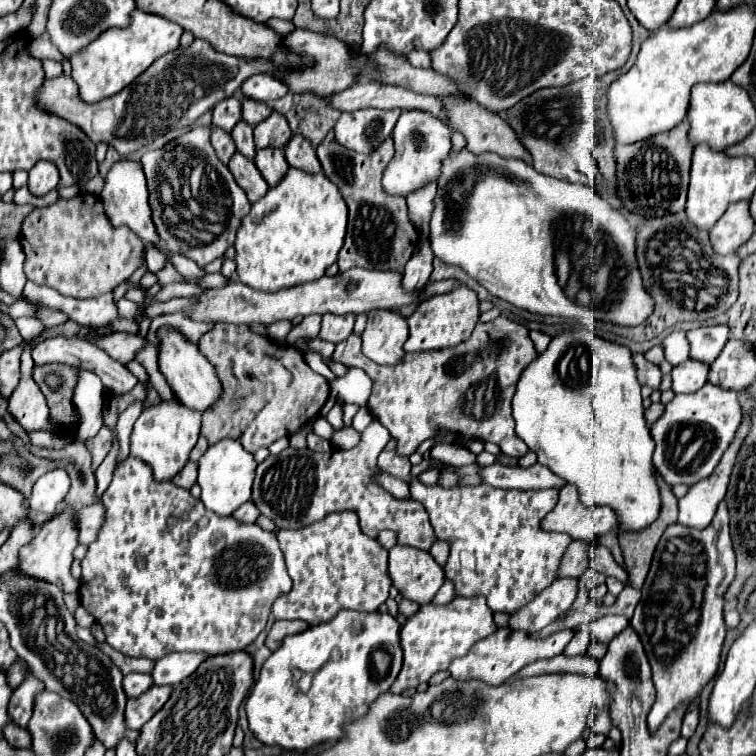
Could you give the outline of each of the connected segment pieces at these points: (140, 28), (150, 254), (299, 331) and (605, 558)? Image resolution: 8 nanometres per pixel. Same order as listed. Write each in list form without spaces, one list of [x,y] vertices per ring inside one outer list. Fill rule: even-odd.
[[[135,10],[131,28],[107,30],[89,46],[85,46],[81,52],[75,52],[71,56],[71,66],[73,66],[71,76],[79,86],[79,98],[85,104],[95,104],[103,98],[119,94],[139,74],[143,74],[153,64],[153,60],[157,60],[165,52],[171,52],[171,48],[177,48],[181,32],[183,30],[175,22],[169,22],[155,14]]]
[[[149,248],[149,250],[147,250],[147,268],[149,268],[149,272],[157,274],[163,266],[165,266],[165,256],[163,256],[163,252],[159,252],[159,250],[155,250],[155,248]]]
[[[319,314],[307,316],[301,324],[291,328],[291,334],[287,336],[287,342],[291,344],[291,342],[295,342],[299,336],[317,336],[317,334],[319,334],[319,324],[321,324],[321,316],[319,316]]]
[[[595,546],[589,550],[589,568],[597,570],[605,576],[613,576],[617,580],[621,580],[623,584],[627,584],[627,574],[623,572],[623,566],[617,566],[609,554],[607,548],[603,546]]]

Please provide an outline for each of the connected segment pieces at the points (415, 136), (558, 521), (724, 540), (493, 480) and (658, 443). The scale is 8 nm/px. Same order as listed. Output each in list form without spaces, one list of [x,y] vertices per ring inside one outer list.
[[[403,112],[391,134],[395,142],[395,156],[383,172],[383,190],[389,196],[403,196],[437,182],[441,176],[443,160],[451,154],[451,128],[427,116],[425,112]]]
[[[565,484],[559,490],[557,506],[541,522],[541,530],[563,532],[585,544],[611,532],[611,528],[615,528],[615,514],[609,508],[591,508],[591,512],[587,512],[587,508],[579,508],[579,500],[575,500],[575,488],[571,488],[571,484]]]
[[[727,502],[719,504],[713,522],[703,530],[679,528],[679,524],[673,524],[663,532],[657,550],[653,554],[651,570],[641,590],[643,596],[631,618],[631,628],[639,634],[645,646],[653,670],[653,684],[657,688],[655,704],[651,706],[651,712],[647,716],[647,724],[651,732],[657,730],[657,726],[667,718],[671,710],[675,710],[677,704],[681,704],[683,700],[695,700],[697,694],[703,690],[703,686],[717,674],[721,646],[725,640],[723,596],[729,584],[733,582],[733,578],[735,578],[735,554],[729,538]]]
[[[491,464],[487,468],[479,470],[481,482],[489,484],[493,488],[519,488],[519,490],[531,490],[531,488],[559,488],[563,486],[563,480],[555,476],[549,468],[543,468],[543,464],[535,464],[531,468],[521,466],[503,466],[503,464]]]
[[[693,360],[675,366],[671,372],[673,378],[671,390],[683,396],[675,396],[665,406],[661,418],[649,428],[651,438],[655,440],[653,454],[655,470],[671,486],[673,484],[693,486],[699,480],[709,478],[715,466],[719,464],[723,452],[727,450],[727,444],[733,440],[735,430],[741,424],[737,392],[725,392],[723,388],[711,388],[711,384],[705,384],[707,372],[709,372],[707,364],[695,364]]]

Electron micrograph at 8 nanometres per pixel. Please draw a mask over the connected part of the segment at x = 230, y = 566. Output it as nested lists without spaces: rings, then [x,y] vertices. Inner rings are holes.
[[[127,458],[123,464],[117,466],[113,472],[113,482],[105,490],[101,498],[105,506],[105,522],[97,534],[97,540],[87,546],[87,554],[81,560],[81,586],[79,586],[79,602],[81,606],[103,626],[103,634],[107,636],[107,644],[113,646],[115,650],[123,652],[125,656],[131,658],[149,658],[149,660],[159,660],[171,652],[207,652],[207,656],[215,654],[229,654],[229,652],[239,652],[247,648],[265,628],[267,618],[271,614],[273,602],[287,594],[291,590],[291,578],[285,568],[283,552],[279,548],[277,536],[273,532],[265,532],[257,524],[243,524],[237,522],[235,518],[231,520],[219,520],[219,516],[211,516],[197,498],[189,494],[189,490],[183,490],[175,486],[173,482],[155,482],[151,476],[151,468],[143,464],[141,460],[131,460]]]

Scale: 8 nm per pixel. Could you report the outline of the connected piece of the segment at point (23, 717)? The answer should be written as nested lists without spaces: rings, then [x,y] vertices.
[[[29,676],[21,682],[21,686],[11,694],[11,700],[9,700],[9,708],[7,708],[7,714],[11,718],[11,722],[15,726],[21,726],[25,728],[29,718],[31,718],[31,708],[33,708],[33,700],[35,696],[43,690],[43,684],[41,680],[37,680],[35,676]]]

